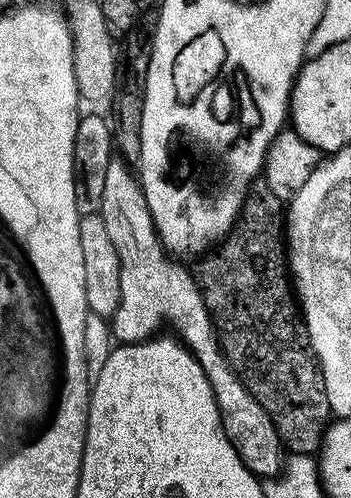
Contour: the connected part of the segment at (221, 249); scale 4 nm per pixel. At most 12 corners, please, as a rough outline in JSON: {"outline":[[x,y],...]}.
{"outline":[[257,183],[199,261],[220,348],[289,453],[332,407]]}

